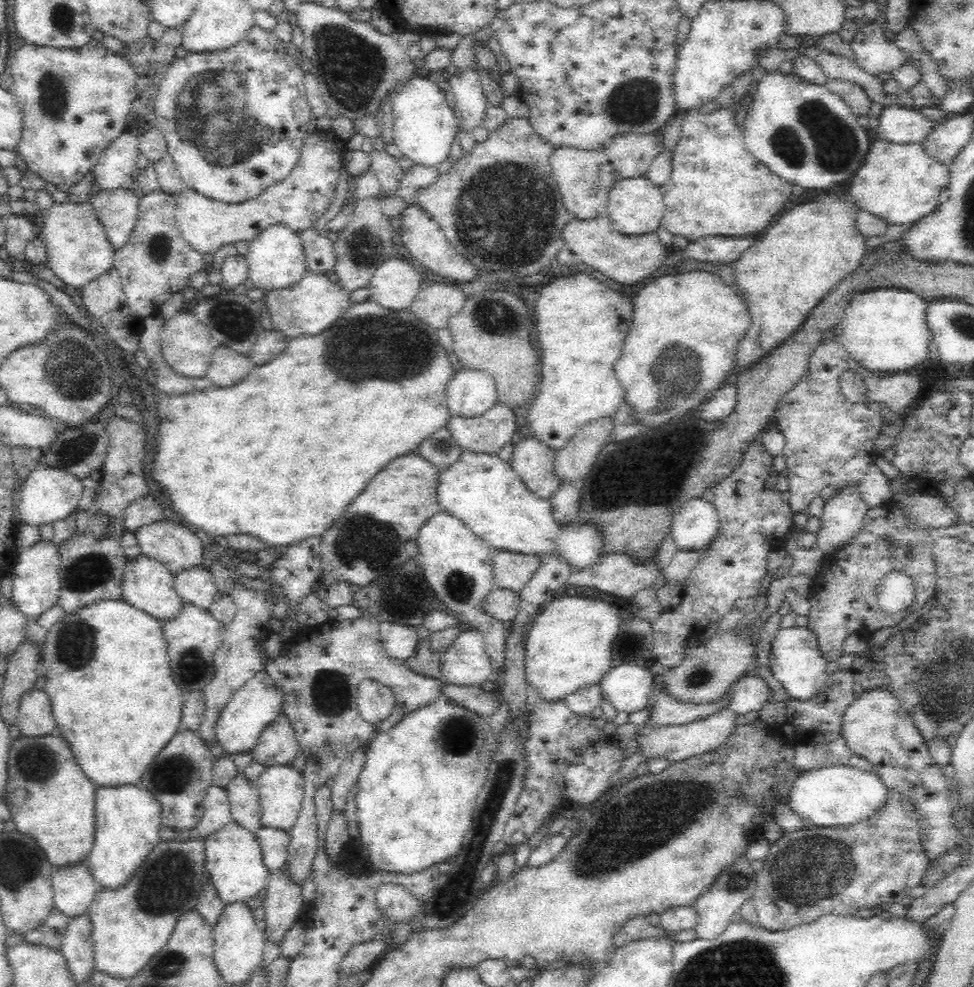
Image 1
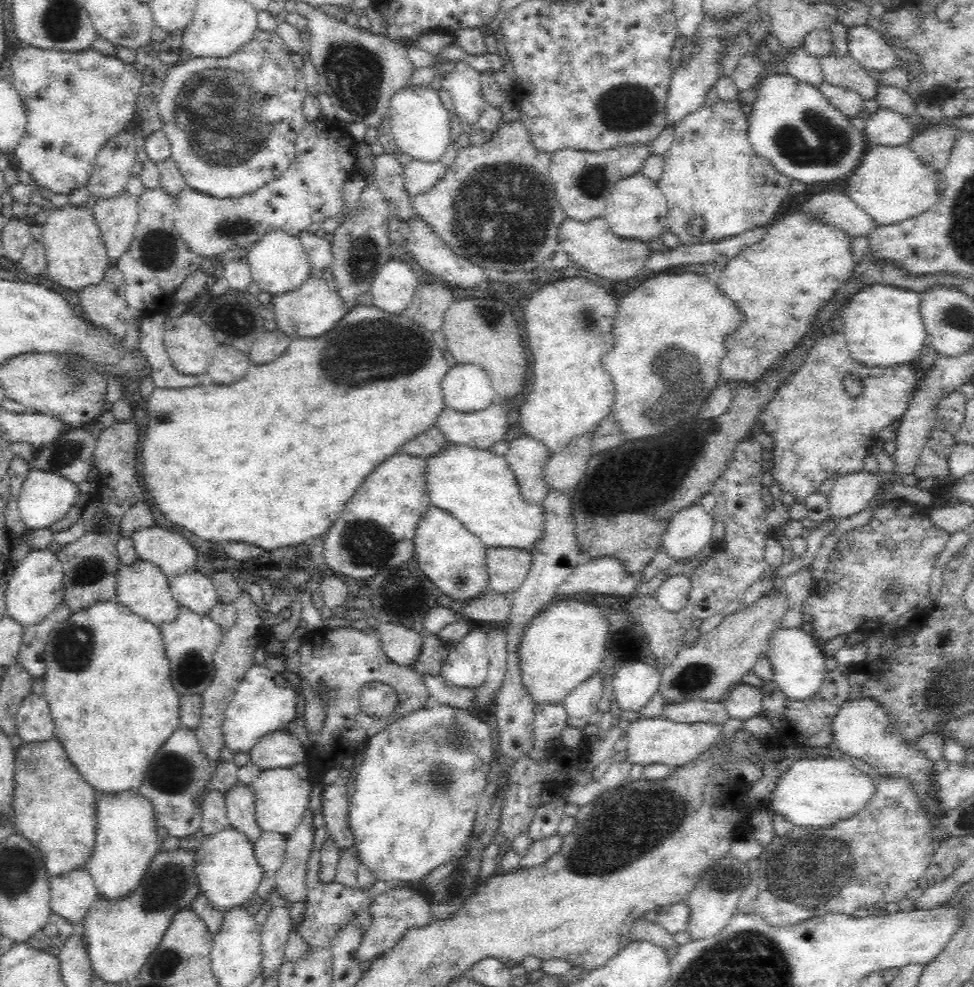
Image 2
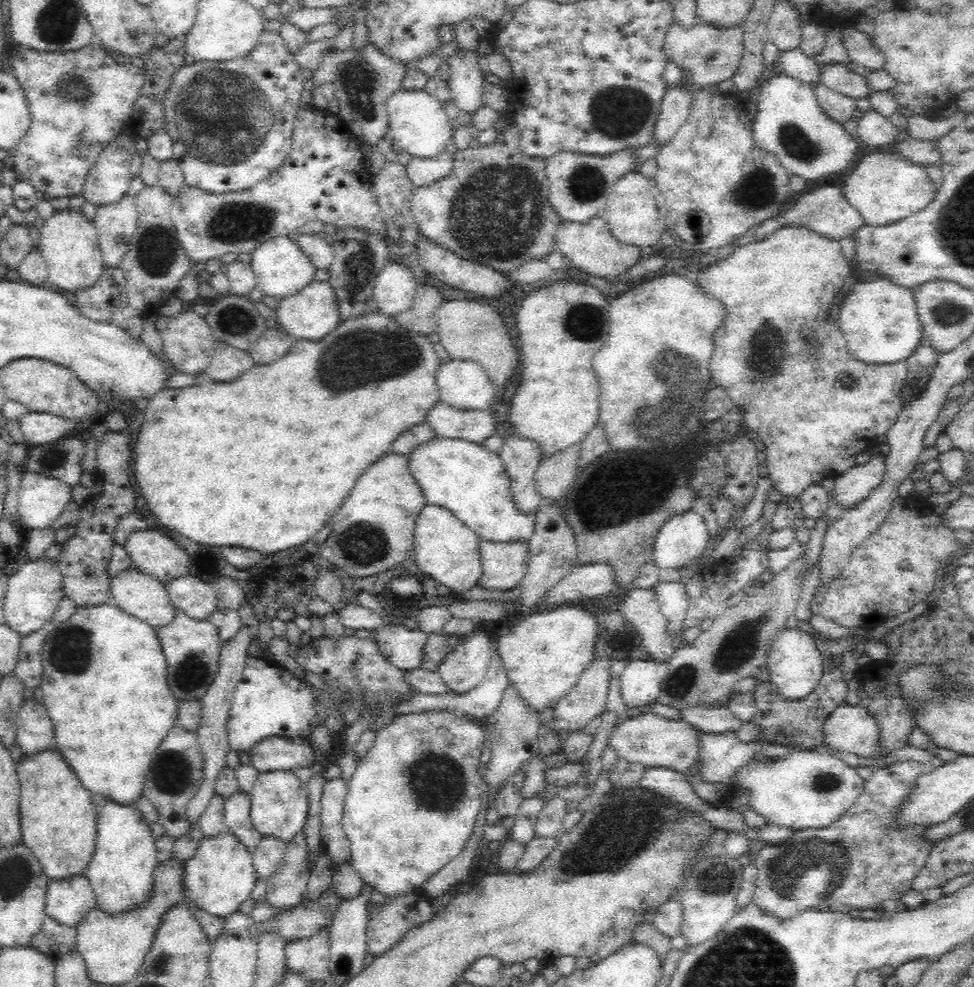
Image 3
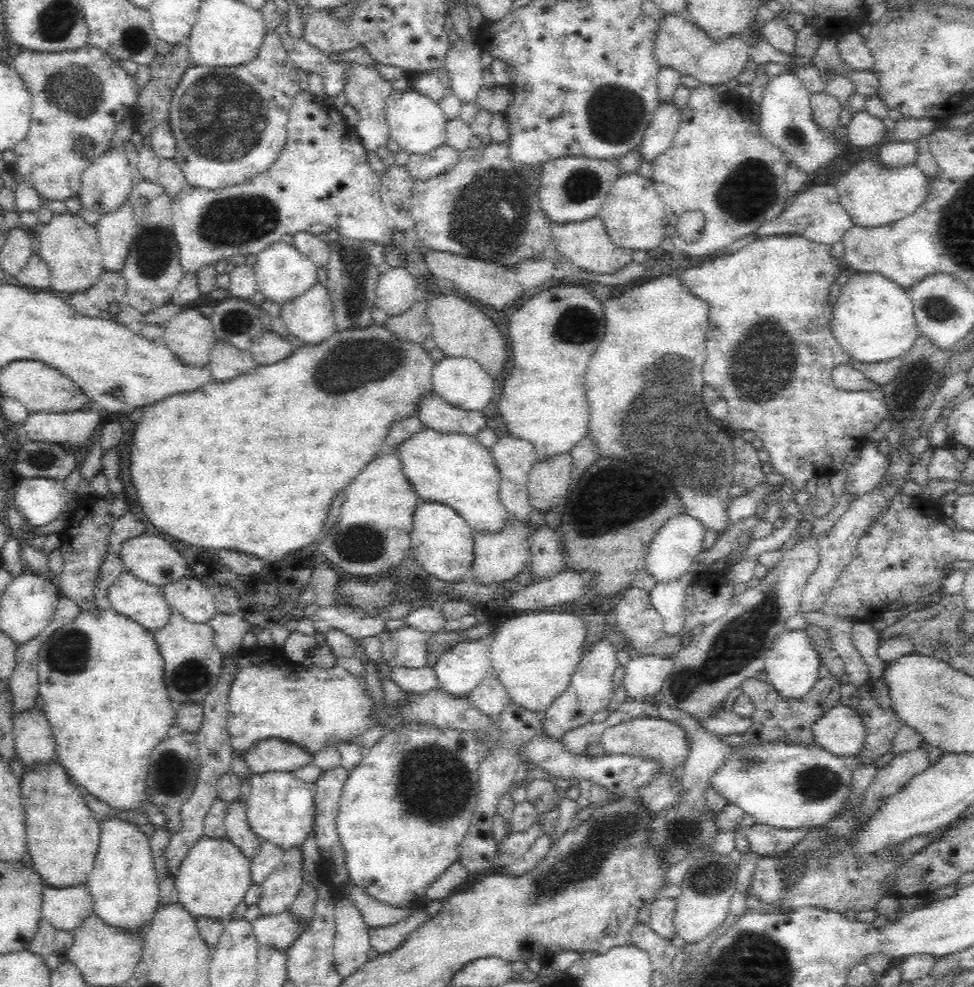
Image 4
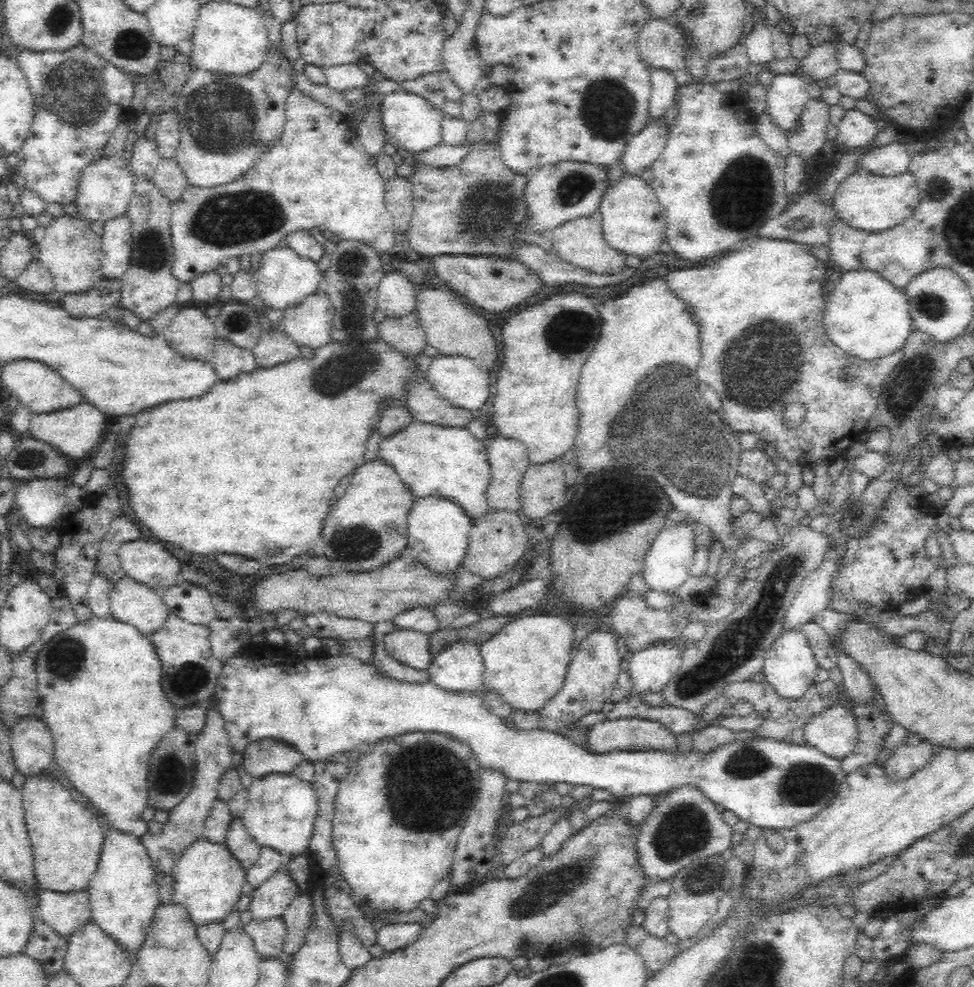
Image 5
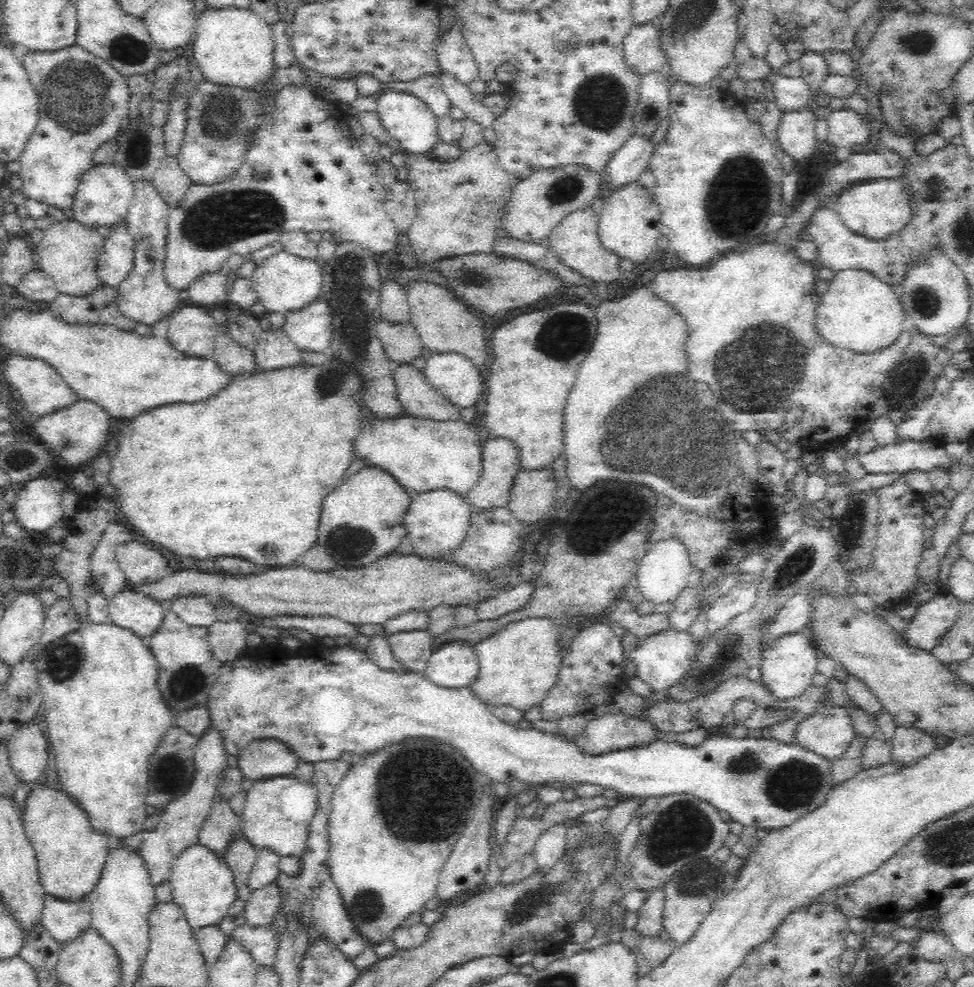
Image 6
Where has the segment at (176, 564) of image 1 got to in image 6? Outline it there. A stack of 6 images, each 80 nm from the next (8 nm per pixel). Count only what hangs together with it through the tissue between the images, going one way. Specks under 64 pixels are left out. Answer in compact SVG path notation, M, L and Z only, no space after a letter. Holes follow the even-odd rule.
M138 541L118 544L114 557L126 582L148 583L167 574L167 560L153 548Z

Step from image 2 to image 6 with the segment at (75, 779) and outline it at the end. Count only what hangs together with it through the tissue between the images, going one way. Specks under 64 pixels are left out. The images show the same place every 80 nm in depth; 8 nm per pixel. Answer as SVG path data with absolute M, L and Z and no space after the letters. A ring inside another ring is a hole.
M51 785L33 787L25 800L21 824L24 835L34 849L41 882L47 894L65 903L83 902L91 894L91 890L99 882L107 866L107 860L112 852L107 839L94 833L89 827L88 817L84 815L84 811L80 811L70 799L60 795L60 792Z

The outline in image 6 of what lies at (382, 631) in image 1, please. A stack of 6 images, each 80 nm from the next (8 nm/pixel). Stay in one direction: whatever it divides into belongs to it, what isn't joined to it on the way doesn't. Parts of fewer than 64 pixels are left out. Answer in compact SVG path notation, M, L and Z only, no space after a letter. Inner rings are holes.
M424 629L393 634L387 637L391 651L400 666L409 671L422 671L432 650L430 634Z

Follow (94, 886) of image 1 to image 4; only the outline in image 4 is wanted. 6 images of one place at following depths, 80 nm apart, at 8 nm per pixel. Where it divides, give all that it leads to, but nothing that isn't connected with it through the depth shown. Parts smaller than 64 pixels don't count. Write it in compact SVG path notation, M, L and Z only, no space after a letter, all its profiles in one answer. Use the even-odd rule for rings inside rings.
M87 885L63 889L45 886L41 893L40 914L58 930L72 932L93 915Z

